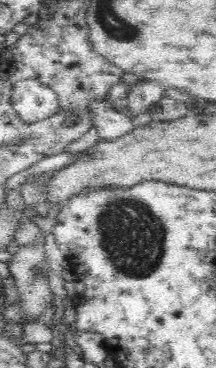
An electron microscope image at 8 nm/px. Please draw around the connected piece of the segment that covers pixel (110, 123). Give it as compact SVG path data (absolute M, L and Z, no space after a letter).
M100 101L92 105L92 112L95 115L94 126L97 127L101 141L116 141L124 135L130 135L137 127L131 119L112 108L109 101Z

